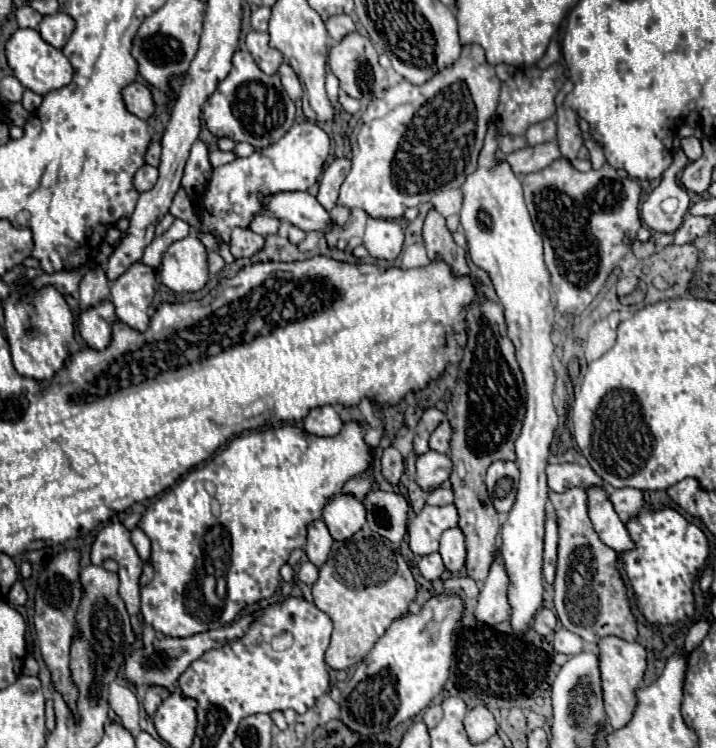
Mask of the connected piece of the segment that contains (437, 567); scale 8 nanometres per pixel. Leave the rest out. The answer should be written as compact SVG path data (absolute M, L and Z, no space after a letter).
M432 552L428 556L422 556L418 562L418 570L426 580L436 580L442 576L444 572L444 562L442 556L438 552Z

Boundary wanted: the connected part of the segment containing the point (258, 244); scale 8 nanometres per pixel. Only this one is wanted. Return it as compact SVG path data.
M234 228L230 236L230 252L234 258L250 258L258 250L262 250L264 238L254 234L250 228Z

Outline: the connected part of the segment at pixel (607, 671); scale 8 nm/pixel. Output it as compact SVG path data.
M606 636L604 640L598 640L596 644L598 656L600 656L600 680L602 680L602 692L604 692L604 712L608 714L608 720L612 728L622 728L634 712L636 696L634 690L644 678L646 670L646 650L638 642L626 642L616 636Z

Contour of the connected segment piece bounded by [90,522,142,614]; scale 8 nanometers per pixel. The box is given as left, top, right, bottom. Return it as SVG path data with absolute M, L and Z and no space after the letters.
M112 522L104 526L94 538L90 560L104 562L108 558L118 562L120 596L124 598L128 612L138 614L140 612L138 578L142 572L142 562L138 558L136 548L130 542L130 532L120 522Z

